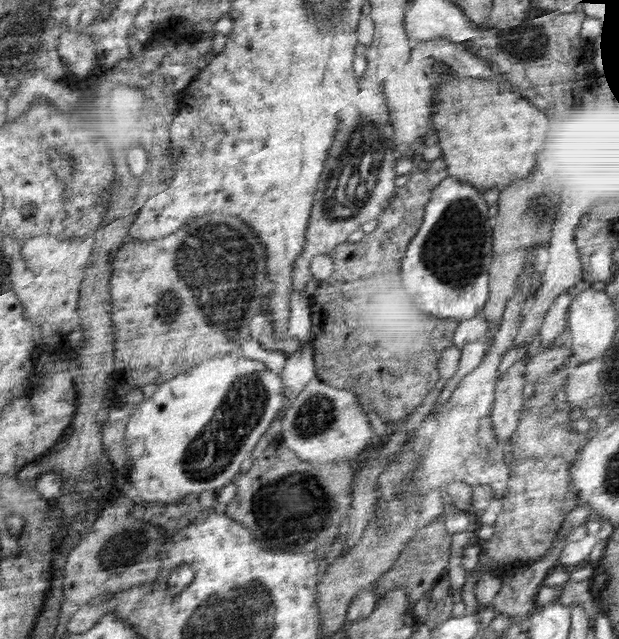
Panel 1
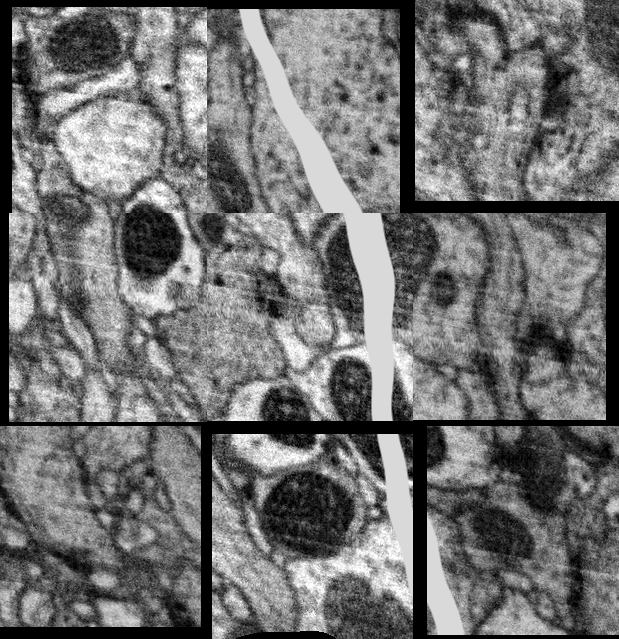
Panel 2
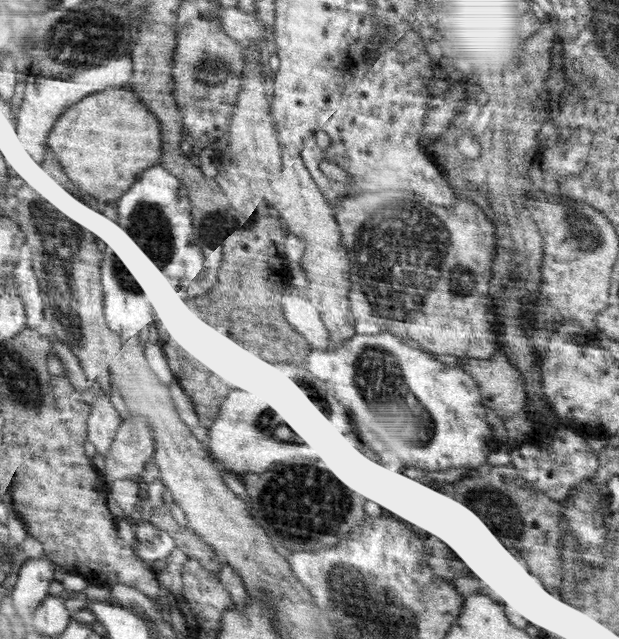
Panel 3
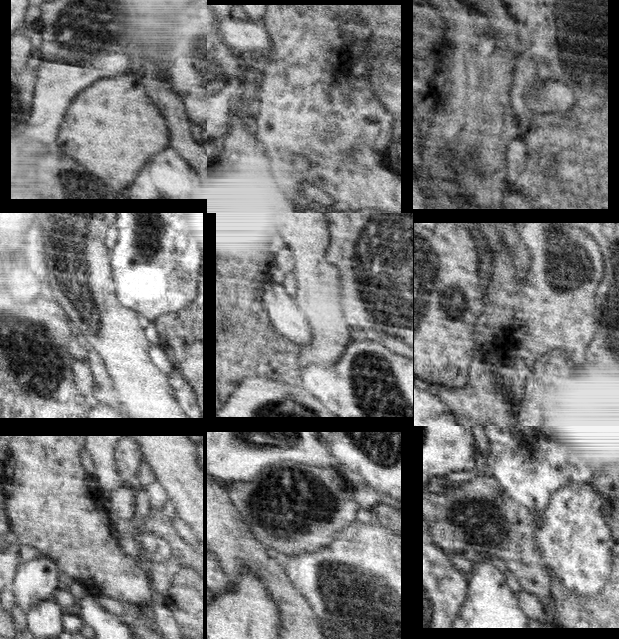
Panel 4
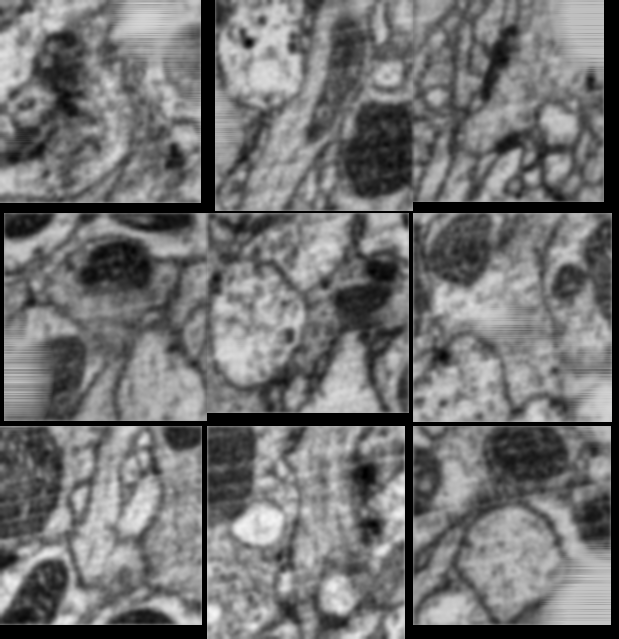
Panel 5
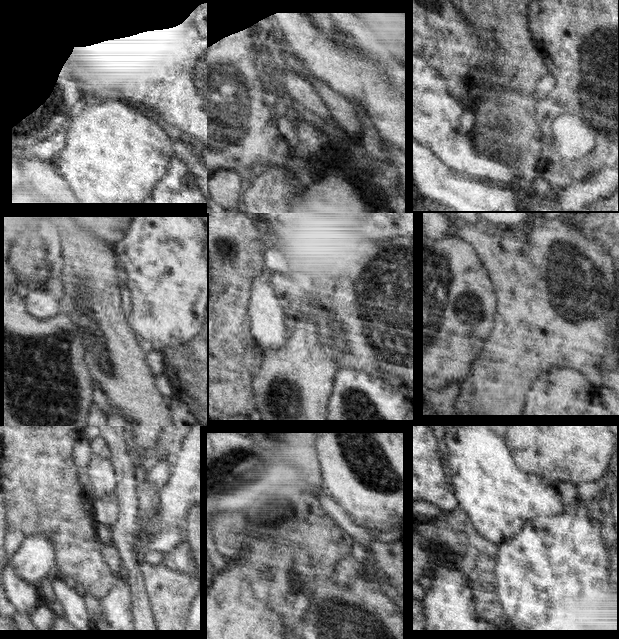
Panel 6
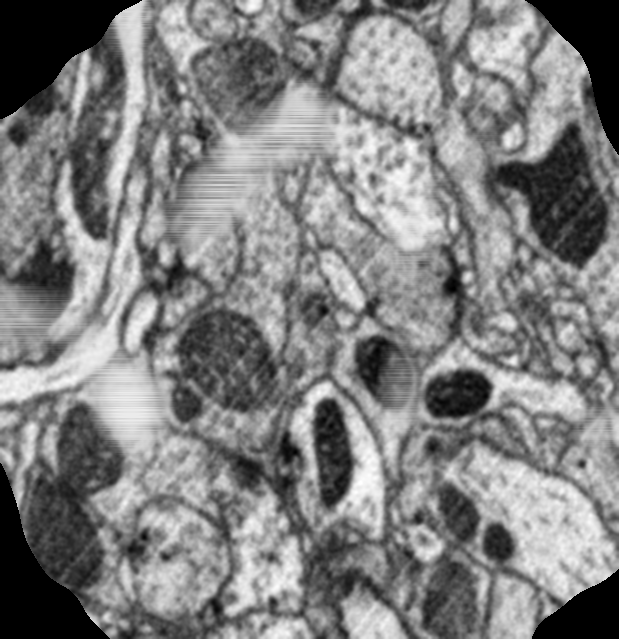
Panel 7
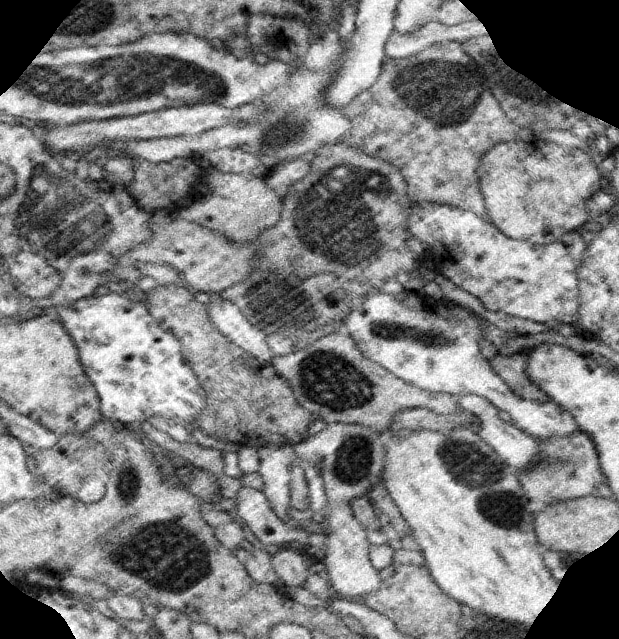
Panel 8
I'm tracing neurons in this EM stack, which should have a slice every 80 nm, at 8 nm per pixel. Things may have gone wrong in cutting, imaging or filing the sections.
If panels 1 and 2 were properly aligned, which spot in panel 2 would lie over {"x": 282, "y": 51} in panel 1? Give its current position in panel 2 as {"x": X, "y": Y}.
{"x": 345, "y": 63}

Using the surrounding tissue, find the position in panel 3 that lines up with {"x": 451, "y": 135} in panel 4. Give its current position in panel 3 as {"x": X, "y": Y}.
{"x": 476, "y": 123}

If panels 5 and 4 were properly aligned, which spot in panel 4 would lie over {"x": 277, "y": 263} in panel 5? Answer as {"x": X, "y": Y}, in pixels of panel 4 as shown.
{"x": 554, "y": 478}

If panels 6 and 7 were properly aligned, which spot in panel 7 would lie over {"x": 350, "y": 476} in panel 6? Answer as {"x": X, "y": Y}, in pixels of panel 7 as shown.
{"x": 358, "y": 468}

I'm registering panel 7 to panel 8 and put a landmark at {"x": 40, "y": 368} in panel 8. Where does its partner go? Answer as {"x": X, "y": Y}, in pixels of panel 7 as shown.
{"x": 393, "y": 76}

